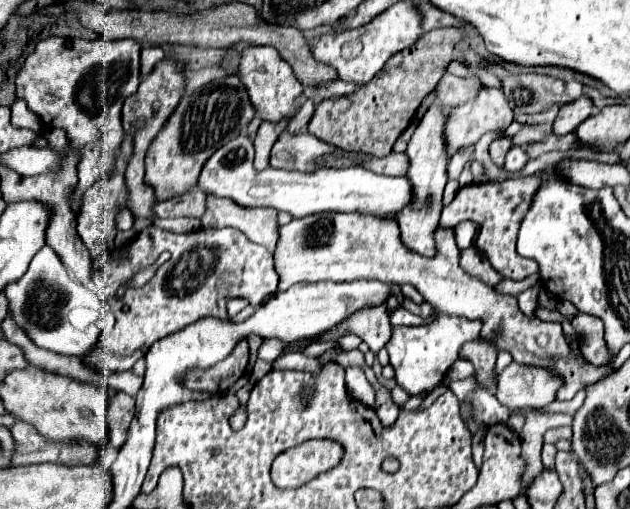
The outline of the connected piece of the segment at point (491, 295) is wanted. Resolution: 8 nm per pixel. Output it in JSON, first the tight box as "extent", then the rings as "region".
{"extent":[274,213,610,401],"region":[[[322,213],[292,219],[288,225],[278,227],[278,245],[274,251],[274,271],[280,277],[278,291],[286,291],[296,283],[320,283],[320,281],[356,281],[378,279],[384,283],[412,285],[418,293],[444,315],[460,315],[466,319],[482,321],[480,337],[492,341],[496,349],[508,351],[516,363],[552,369],[562,377],[562,387],[556,393],[556,401],[572,399],[580,389],[596,383],[608,375],[610,367],[594,367],[584,357],[574,355],[562,339],[560,323],[546,323],[526,317],[516,303],[514,295],[498,293],[482,279],[464,273],[458,265],[458,247],[454,243],[454,231],[436,231],[438,255],[424,259],[406,251],[398,239],[398,225],[392,219],[356,215],[356,213]]]}

